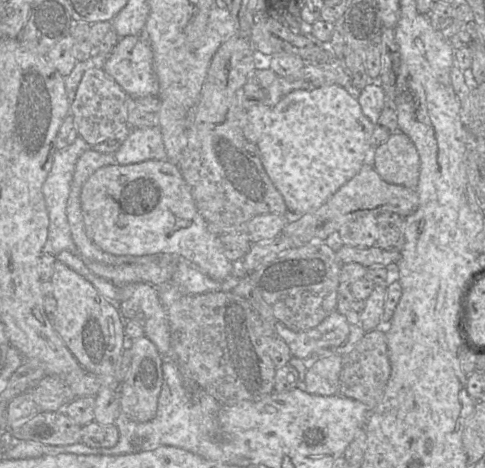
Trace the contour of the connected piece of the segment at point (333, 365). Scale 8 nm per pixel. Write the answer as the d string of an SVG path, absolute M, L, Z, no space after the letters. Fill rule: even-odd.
M327 356L316 358L307 369L302 384L297 389L302 389L309 394L331 396L339 393L339 376L342 369L342 356Z

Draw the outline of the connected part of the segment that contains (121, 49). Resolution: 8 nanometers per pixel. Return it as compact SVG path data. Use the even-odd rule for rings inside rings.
M145 35L120 38L103 69L130 98L158 96L153 51Z

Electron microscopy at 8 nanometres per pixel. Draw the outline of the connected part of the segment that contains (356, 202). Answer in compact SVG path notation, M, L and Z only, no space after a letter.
M364 164L352 179L341 186L317 210L291 216L282 233L293 240L294 247L313 242L330 242L334 240L340 226L356 217L393 212L405 218L416 210L418 201L418 194L414 188L390 184L380 177L372 164Z

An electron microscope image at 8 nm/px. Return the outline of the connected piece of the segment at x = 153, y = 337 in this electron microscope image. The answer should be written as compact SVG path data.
M61 251L55 257L57 260L61 261L63 264L88 280L96 288L96 290L107 300L117 300L119 302L123 302L124 300L130 299L136 302L146 318L145 324L143 326L144 335L155 344L157 350L162 356L170 354L169 325L166 315L166 309L159 299L158 288L148 283L135 283L117 286L109 280L95 275L82 262L79 256L72 254L69 251Z

